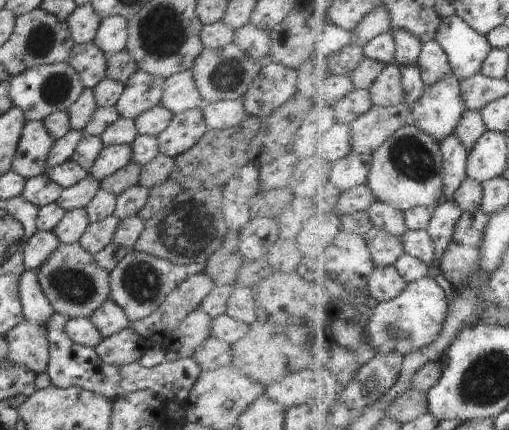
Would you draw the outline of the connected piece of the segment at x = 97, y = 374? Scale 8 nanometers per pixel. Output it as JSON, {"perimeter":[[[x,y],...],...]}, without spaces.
{"perimeter":[[[54,312],[47,324],[47,338],[50,342],[48,373],[51,384],[56,388],[81,388],[94,394],[102,394],[108,400],[116,400],[119,396],[135,390],[150,389],[165,401],[182,402],[190,396],[202,372],[193,357],[179,357],[174,362],[165,361],[155,367],[143,367],[139,362],[132,362],[126,366],[110,366],[104,360],[100,360],[100,356],[92,347],[76,344],[66,336],[64,330],[66,321],[66,316]]]}

